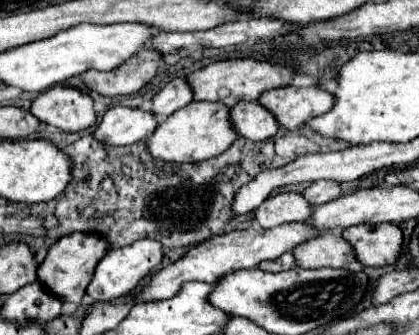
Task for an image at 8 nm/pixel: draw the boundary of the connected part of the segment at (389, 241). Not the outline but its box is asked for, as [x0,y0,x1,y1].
[343,223,403,267]

